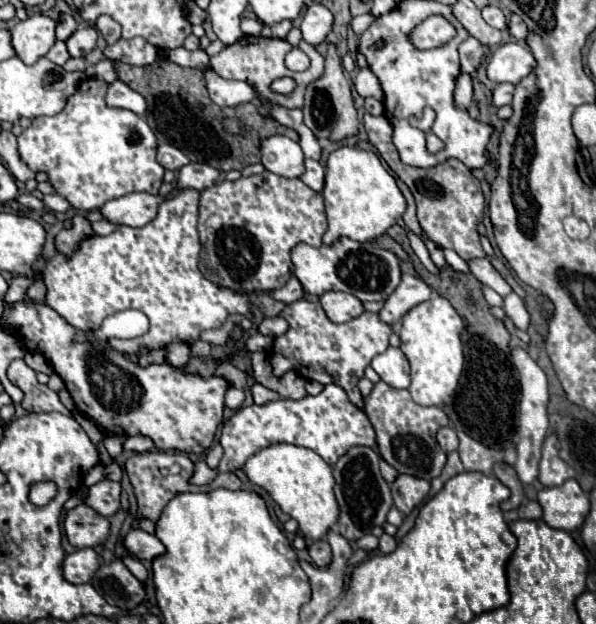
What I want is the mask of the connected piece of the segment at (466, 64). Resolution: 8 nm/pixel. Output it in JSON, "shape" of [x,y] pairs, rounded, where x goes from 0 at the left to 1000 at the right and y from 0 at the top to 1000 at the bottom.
{"shape":[[[785,59],[782,66],[772,69],[768,82],[772,82],[772,107],[775,107],[775,114],[795,117],[802,111],[802,104],[805,104],[809,88],[812,88],[812,75],[805,72],[805,66],[795,63],[795,59]]]}

